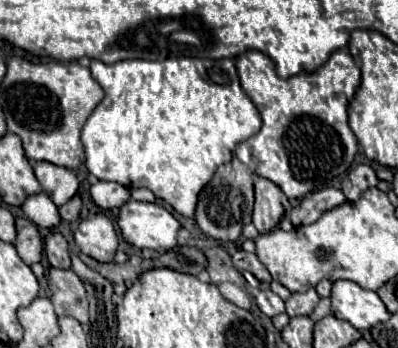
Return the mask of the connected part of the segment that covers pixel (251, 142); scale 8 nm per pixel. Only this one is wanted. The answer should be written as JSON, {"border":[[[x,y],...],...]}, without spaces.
{"border":[[[258,50],[236,58],[236,68],[244,92],[262,116],[260,132],[236,146],[238,160],[250,172],[272,180],[288,198],[304,198],[350,168],[358,140],[348,126],[348,102],[358,88],[360,68],[346,50],[336,50],[316,72],[286,80],[276,76],[274,62]]]}

